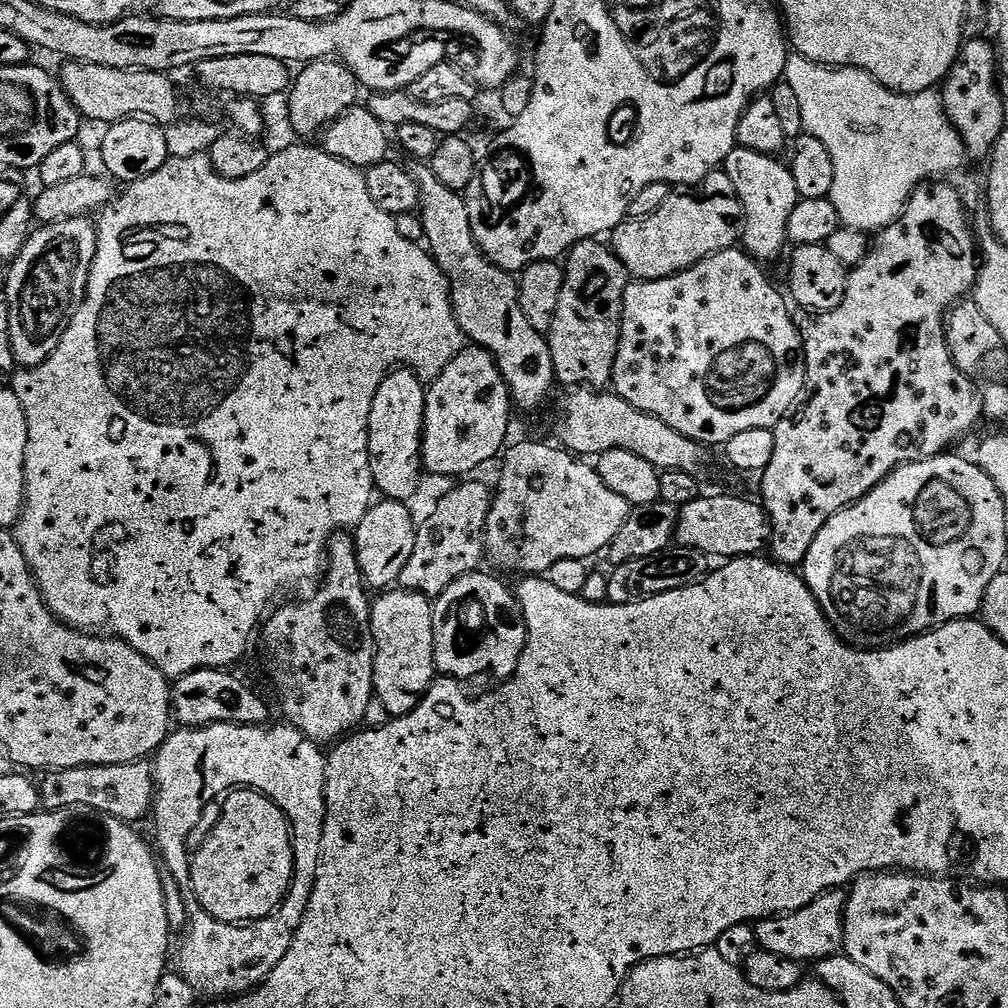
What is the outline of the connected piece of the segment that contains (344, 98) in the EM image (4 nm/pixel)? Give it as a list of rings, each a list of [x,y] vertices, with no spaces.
[[[336,58],[315,60],[313,64],[303,65],[299,72],[287,93],[290,122],[297,137],[319,137],[329,124],[357,103],[356,95],[362,92],[362,88],[356,82],[356,75]]]

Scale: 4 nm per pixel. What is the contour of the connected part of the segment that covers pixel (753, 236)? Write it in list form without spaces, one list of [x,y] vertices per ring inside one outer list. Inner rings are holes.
[[[737,147],[723,162],[723,172],[734,182],[734,190],[744,211],[743,251],[753,260],[776,260],[788,244],[788,219],[798,202],[792,169],[776,156]]]

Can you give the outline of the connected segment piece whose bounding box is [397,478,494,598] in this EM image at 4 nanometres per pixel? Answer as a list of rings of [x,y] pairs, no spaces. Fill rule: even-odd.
[[[468,478],[468,480],[452,490],[448,491],[438,502],[436,508],[431,512],[430,516],[423,522],[419,523],[416,531],[414,551],[410,554],[410,559],[406,562],[406,566],[402,568],[402,574],[399,575],[397,583],[401,589],[405,591],[423,592],[430,598],[435,598],[448,585],[463,574],[477,571],[479,564],[484,560],[484,532],[486,518],[489,516],[489,510],[492,508],[493,491],[482,482],[472,480],[476,478]]]

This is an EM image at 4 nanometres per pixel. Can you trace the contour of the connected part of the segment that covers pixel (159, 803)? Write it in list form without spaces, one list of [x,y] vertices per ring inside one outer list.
[[[211,722],[205,728],[201,726],[188,726],[183,730],[185,732],[173,731],[168,739],[160,745],[158,751],[154,756],[154,775],[156,778],[156,794],[154,797],[154,816],[156,812],[156,840],[155,843],[160,843],[159,851],[165,852],[168,855],[167,863],[176,866],[176,863],[183,861],[186,856],[186,848],[184,852],[184,843],[188,840],[188,835],[195,830],[200,824],[200,819],[204,816],[204,811],[208,808],[208,803],[215,802],[216,808],[222,810],[227,803],[232,803],[232,796],[240,796],[240,792],[248,792],[248,796],[260,796],[260,800],[268,800],[268,804],[272,804],[272,808],[276,808],[280,812],[280,816],[286,814],[288,816],[289,825],[297,833],[312,832],[312,840],[300,840],[300,838],[293,839],[292,849],[296,855],[296,874],[292,878],[292,885],[288,888],[288,895],[284,897],[284,903],[264,920],[253,920],[251,923],[241,922],[239,924],[226,924],[223,920],[216,920],[213,916],[207,914],[193,915],[190,923],[186,928],[186,935],[184,941],[180,944],[180,968],[178,968],[179,975],[183,976],[186,982],[190,982],[197,994],[214,994],[216,998],[231,998],[234,996],[243,996],[245,992],[250,992],[254,988],[259,988],[268,976],[274,970],[274,966],[278,966],[278,962],[282,962],[282,958],[286,958],[286,950],[290,950],[293,939],[296,936],[296,931],[300,928],[302,918],[306,914],[306,906],[310,902],[310,894],[314,890],[314,882],[316,881],[316,871],[320,865],[320,847],[322,846],[322,838],[324,837],[324,783],[326,782],[326,756],[322,751],[320,753],[321,745],[310,737],[304,735],[299,727],[293,726],[291,723],[283,722],[284,724],[276,724],[273,728],[269,726],[261,726],[259,723],[231,723],[231,722]]]

